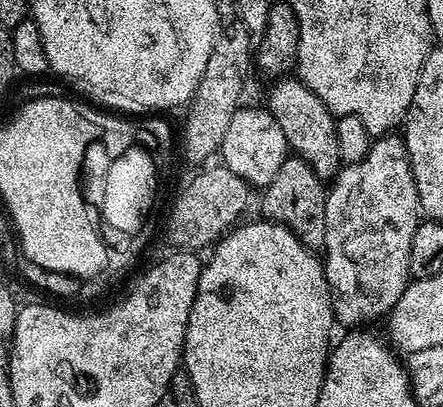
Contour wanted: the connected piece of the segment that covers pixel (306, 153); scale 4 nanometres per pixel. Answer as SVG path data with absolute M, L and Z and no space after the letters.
M284 76L268 90L266 108L278 120L278 128L286 135L288 149L295 157L306 160L310 168L322 180L331 180L340 173L342 163L338 152L338 132L336 118L328 111L326 104L306 84L302 84L295 76Z

